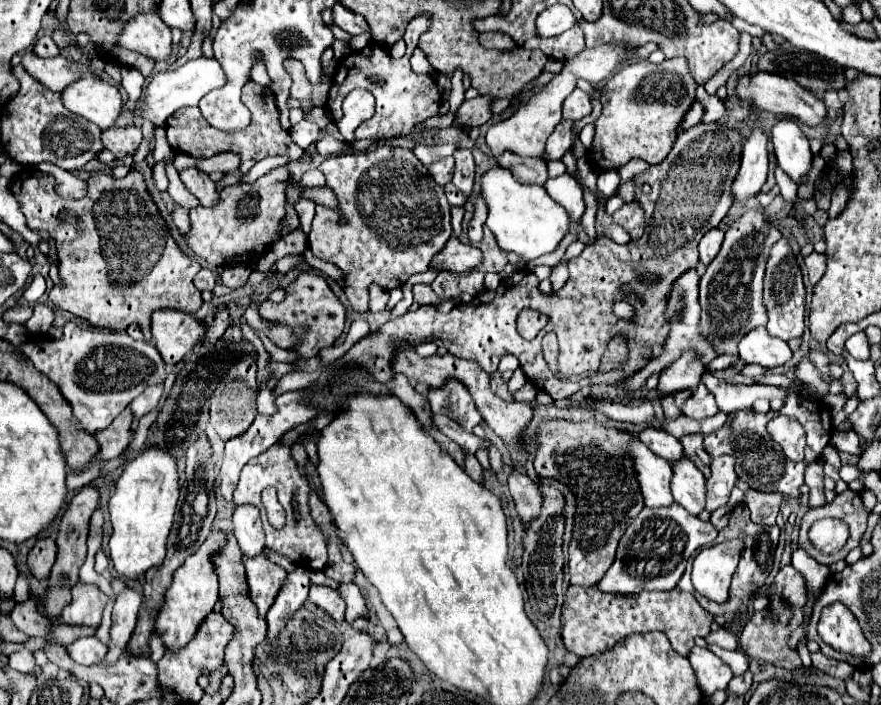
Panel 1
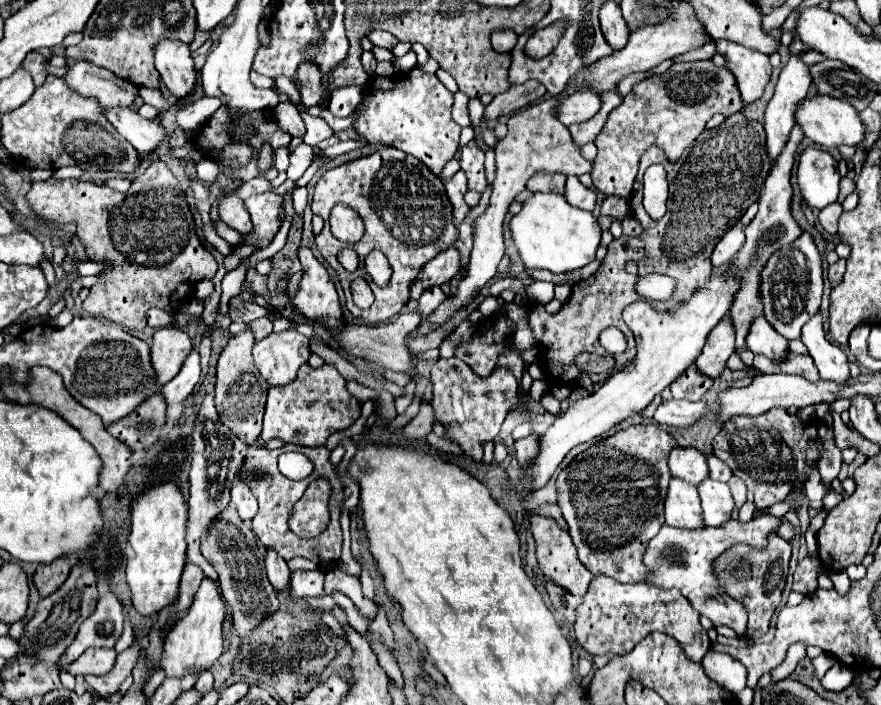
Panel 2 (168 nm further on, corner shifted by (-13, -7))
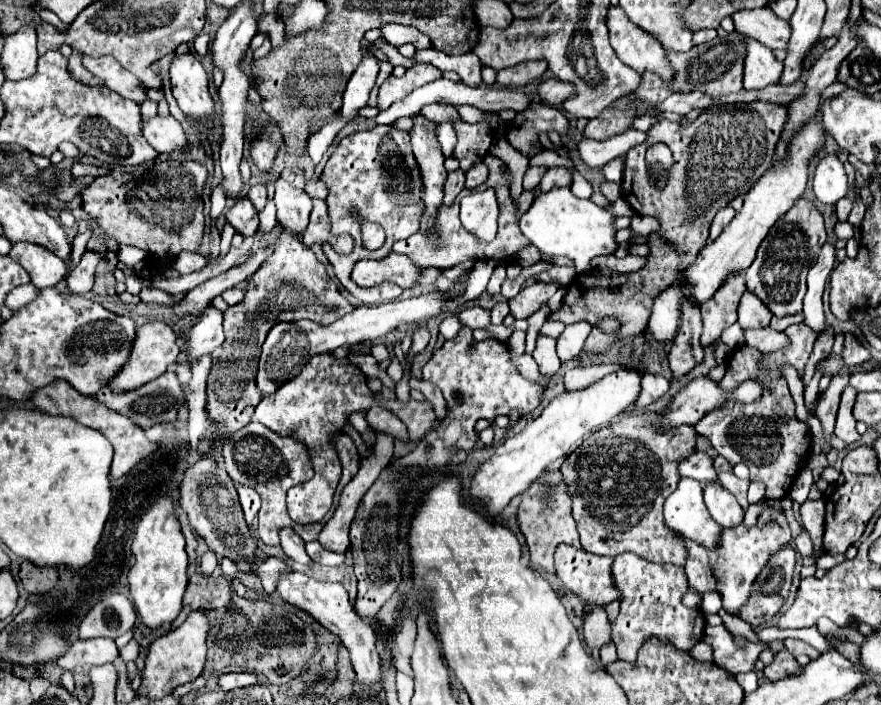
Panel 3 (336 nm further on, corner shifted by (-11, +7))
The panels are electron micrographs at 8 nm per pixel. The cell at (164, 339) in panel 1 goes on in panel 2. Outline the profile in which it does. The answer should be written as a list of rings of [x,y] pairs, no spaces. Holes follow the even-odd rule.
[[[161,328],[153,334],[151,362],[157,372],[157,384],[163,386],[177,376],[183,360],[191,354],[191,336],[181,328]]]

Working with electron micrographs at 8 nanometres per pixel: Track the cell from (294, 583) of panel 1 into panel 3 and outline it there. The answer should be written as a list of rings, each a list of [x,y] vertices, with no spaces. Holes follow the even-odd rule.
[[[289,526],[285,530],[281,530],[281,548],[283,548],[285,556],[291,558],[293,562],[299,562],[299,564],[309,564],[311,562],[311,558],[305,552],[303,538]]]

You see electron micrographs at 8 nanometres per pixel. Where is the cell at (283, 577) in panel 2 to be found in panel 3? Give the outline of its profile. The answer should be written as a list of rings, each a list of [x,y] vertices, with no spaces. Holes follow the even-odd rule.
[[[291,572],[291,574],[283,574],[279,578],[277,592],[283,596],[283,600],[309,612],[327,630],[331,630],[333,634],[337,634],[341,638],[341,642],[345,644],[345,648],[351,654],[351,662],[353,662],[353,668],[357,672],[355,684],[359,688],[367,688],[369,684],[375,684],[381,680],[381,662],[379,662],[379,654],[377,654],[377,646],[375,646],[375,632],[371,630],[371,626],[365,620],[361,620],[357,616],[357,612],[353,610],[353,604],[347,598],[347,590],[341,584],[317,582],[317,580],[301,574],[301,572]]]

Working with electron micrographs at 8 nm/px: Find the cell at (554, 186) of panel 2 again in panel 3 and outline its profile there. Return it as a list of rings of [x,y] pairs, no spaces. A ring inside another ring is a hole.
[[[549,168],[539,184],[541,192],[549,192],[551,188],[559,188],[559,186],[571,186],[573,178],[571,172],[565,168]]]

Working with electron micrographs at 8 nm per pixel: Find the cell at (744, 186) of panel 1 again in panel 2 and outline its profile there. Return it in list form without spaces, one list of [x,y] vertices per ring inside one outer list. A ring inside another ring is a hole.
[[[795,38],[793,44],[789,46],[791,58],[789,58],[787,66],[781,68],[781,76],[779,76],[779,82],[777,82],[777,86],[775,86],[775,94],[773,94],[771,102],[767,104],[767,110],[765,110],[765,122],[763,122],[765,134],[767,134],[767,144],[765,144],[765,146],[767,146],[767,156],[769,156],[771,162],[779,158],[779,152],[783,152],[783,148],[785,148],[785,144],[787,144],[787,136],[791,134],[791,128],[795,126],[795,116],[793,116],[795,106],[797,106],[797,102],[799,102],[803,96],[807,96],[807,90],[809,90],[809,86],[811,86],[809,66],[803,64],[803,62],[797,58],[797,56],[799,56],[801,52],[805,52],[805,50],[807,50],[807,48]]]

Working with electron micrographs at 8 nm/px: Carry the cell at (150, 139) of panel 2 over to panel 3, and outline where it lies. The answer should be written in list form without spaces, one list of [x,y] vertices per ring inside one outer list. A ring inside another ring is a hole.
[[[153,116],[149,122],[143,122],[143,136],[161,154],[171,154],[175,150],[183,152],[189,150],[187,134],[173,116],[167,118]]]

